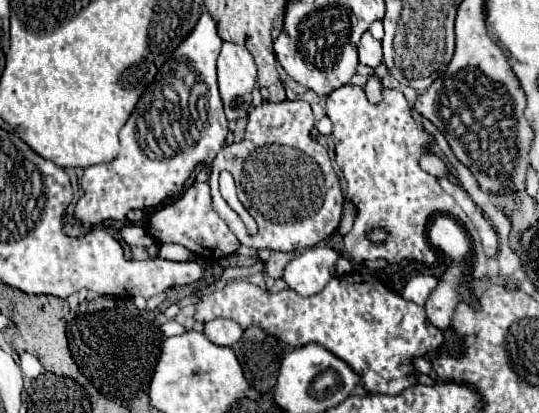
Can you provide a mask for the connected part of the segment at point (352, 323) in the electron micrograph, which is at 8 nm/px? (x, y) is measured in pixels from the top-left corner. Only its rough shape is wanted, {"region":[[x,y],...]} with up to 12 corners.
{"region":[[372,275],[300,297],[232,281],[194,319],[322,343],[368,393],[416,385],[444,343],[424,307]]}

